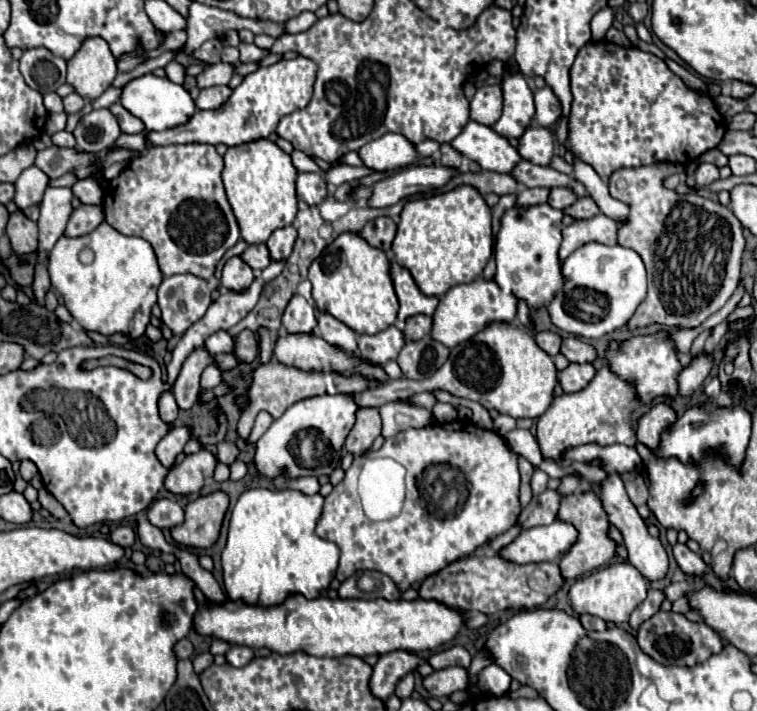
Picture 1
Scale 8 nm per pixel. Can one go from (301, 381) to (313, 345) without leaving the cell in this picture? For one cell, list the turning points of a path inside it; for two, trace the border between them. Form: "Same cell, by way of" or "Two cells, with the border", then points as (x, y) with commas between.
Two cells, with the border (274, 359), (286, 367), (297, 368), (297, 370), (302, 370), (303, 372), (337, 373), (348, 377), (362, 376), (362, 379), (367, 379), (377, 384)

